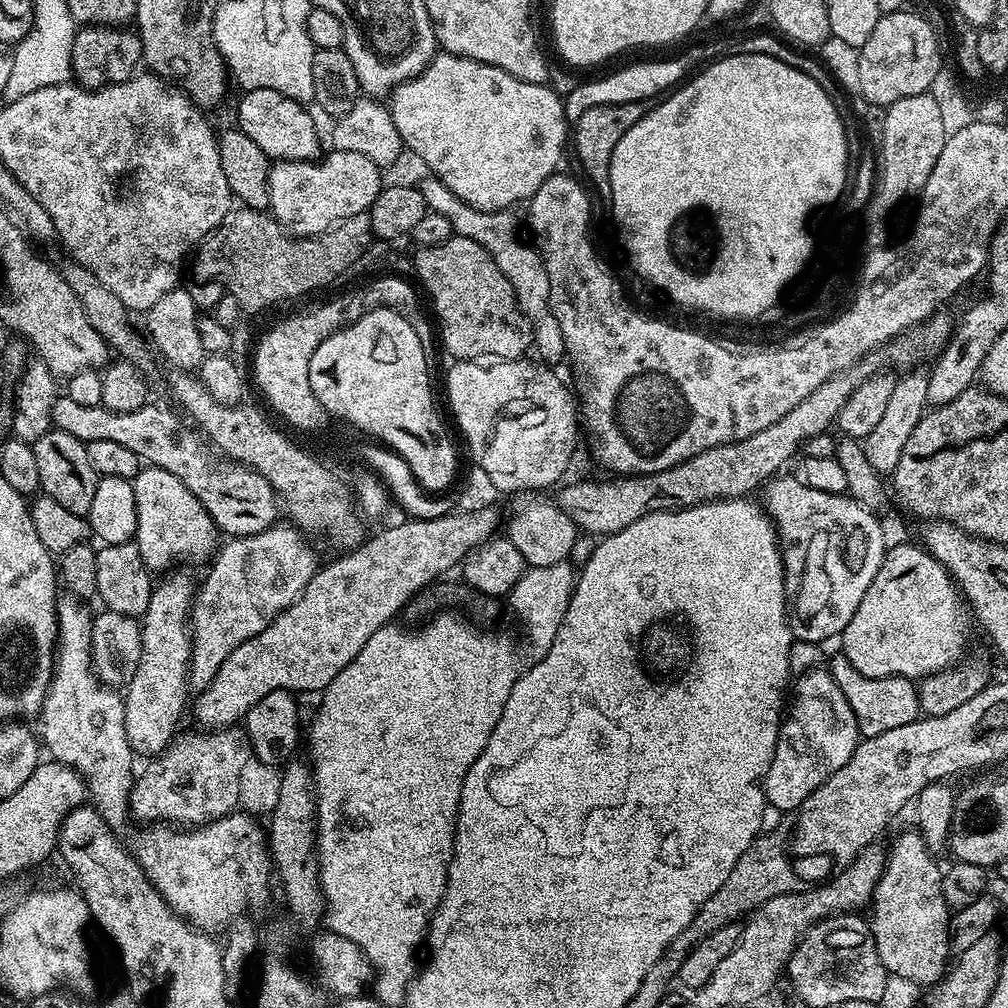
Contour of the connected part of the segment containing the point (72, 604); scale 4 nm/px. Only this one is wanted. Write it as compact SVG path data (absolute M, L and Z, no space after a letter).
M61 599L56 609L56 631L58 643L56 646L56 664L52 667L52 681L40 707L38 717L39 735L42 737L43 747L48 747L48 752L57 764L70 766L81 778L87 795L90 797L91 807L95 808L103 820L109 825L117 826L125 819L129 819L128 796L132 792L134 768L132 760L134 753L126 738L124 725L124 698L117 689L110 688L96 677L92 668L92 618L93 613L87 612L85 605L79 599Z

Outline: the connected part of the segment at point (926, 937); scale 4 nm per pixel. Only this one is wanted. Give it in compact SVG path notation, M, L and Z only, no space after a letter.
M919 831L902 833L893 842L892 852L890 848L887 853L884 873L870 905L870 927L878 958L882 958L882 966L889 977L908 978L919 986L935 985L945 975L950 964L950 909L942 894L942 868L936 865L936 860L937 857L928 851Z

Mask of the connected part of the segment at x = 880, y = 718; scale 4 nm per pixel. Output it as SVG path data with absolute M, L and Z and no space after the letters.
M836 654L833 658L830 671L834 682L838 682L838 690L846 694L850 710L854 710L861 737L882 734L885 730L906 726L906 722L914 722L921 715L917 685L904 676L866 678L866 674L858 674L858 670L854 670L854 666L850 666L850 662L842 654Z

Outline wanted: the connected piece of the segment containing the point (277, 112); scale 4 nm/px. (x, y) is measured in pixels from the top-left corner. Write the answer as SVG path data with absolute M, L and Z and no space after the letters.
M250 90L241 95L236 108L235 123L268 156L269 161L315 160L321 155L320 132L309 109L296 100L286 98L278 90Z

